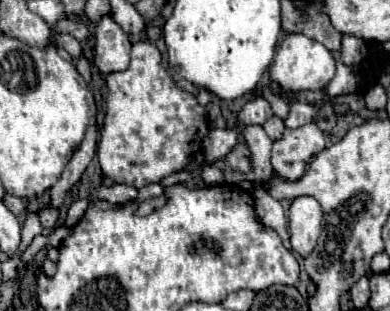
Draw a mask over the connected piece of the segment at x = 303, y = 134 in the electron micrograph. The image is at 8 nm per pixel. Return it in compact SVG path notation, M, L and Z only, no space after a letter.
M315 122L305 124L297 130L287 128L281 140L273 142L271 164L281 178L301 178L307 160L327 146L323 132Z

